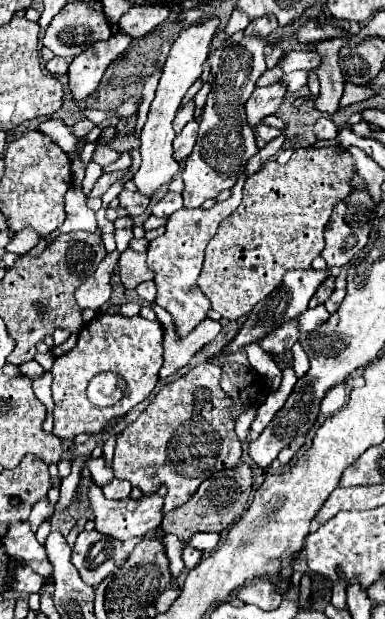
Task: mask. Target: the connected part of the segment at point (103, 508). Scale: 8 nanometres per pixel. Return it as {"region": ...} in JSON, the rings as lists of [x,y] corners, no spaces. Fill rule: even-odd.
{"region":[[[92,482],[90,488],[88,488],[88,502],[90,502],[90,508],[94,512],[94,522],[96,522],[96,528],[98,532],[110,536],[110,538],[116,538],[116,540],[128,540],[128,538],[134,538],[134,536],[144,536],[148,534],[150,530],[156,530],[162,522],[162,498],[166,494],[166,488],[160,488],[154,496],[142,496],[140,500],[132,500],[132,498],[126,498],[126,500],[108,500],[102,492],[102,488]]]}

